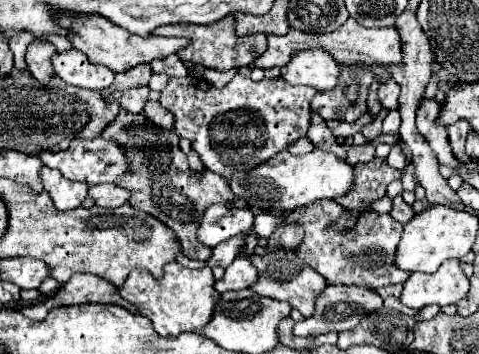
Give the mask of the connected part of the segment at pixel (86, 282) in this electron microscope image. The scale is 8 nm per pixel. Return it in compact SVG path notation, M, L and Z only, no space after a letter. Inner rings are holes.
M74 275L68 283L62 285L60 291L50 295L46 301L34 305L34 307L24 307L24 313L28 317L40 317L46 319L50 309L60 307L60 305L80 305L80 303L112 303L128 309L130 313L138 313L132 303L122 299L120 291L106 279L96 277L96 275Z

